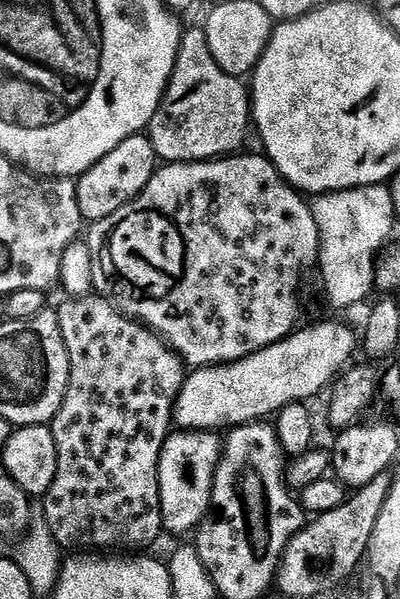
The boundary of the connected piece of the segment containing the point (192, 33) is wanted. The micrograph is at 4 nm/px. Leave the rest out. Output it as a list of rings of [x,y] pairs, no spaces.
[[[185,29],[180,35],[178,56],[164,90],[164,99],[146,131],[154,144],[157,159],[165,163],[207,162],[228,156],[243,147],[240,145],[248,130],[250,134],[249,87],[218,68],[218,60],[214,60],[214,52],[210,52],[204,29]]]

